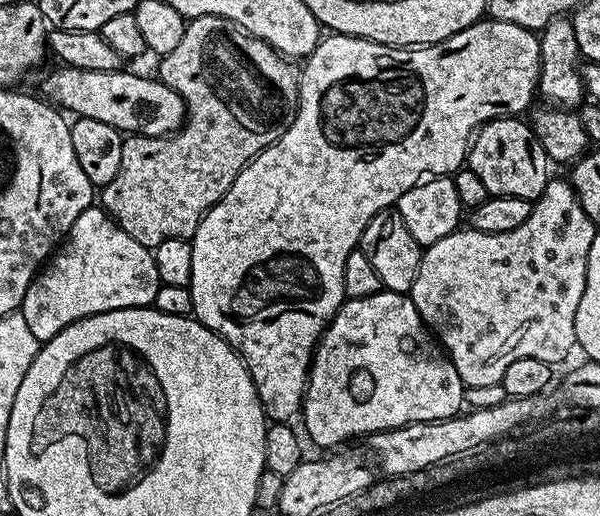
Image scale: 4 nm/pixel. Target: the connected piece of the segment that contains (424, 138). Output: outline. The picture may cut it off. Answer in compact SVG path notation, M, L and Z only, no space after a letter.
M481 18L475 24L466 26L466 30L437 44L422 44L415 48L393 48L391 44L379 44L373 40L364 40L361 36L328 34L306 57L300 68L300 104L296 107L294 122L269 148L258 153L241 170L238 178L234 178L234 186L230 186L224 197L206 213L191 238L190 282L187 288L192 295L192 316L211 332L217 332L244 359L258 390L265 416L276 422L288 422L293 419L291 416L295 412L297 415L301 411L313 351L320 341L320 335L346 299L342 286L342 266L346 266L346 258L359 249L362 234L366 226L370 226L370 218L395 206L406 190L418 186L423 180L430 180L434 176L452 176L459 172L465 167L476 131L499 116L519 117L524 111L527 113L533 107L532 99L537 99L539 82L539 35L531 28L491 18Z

